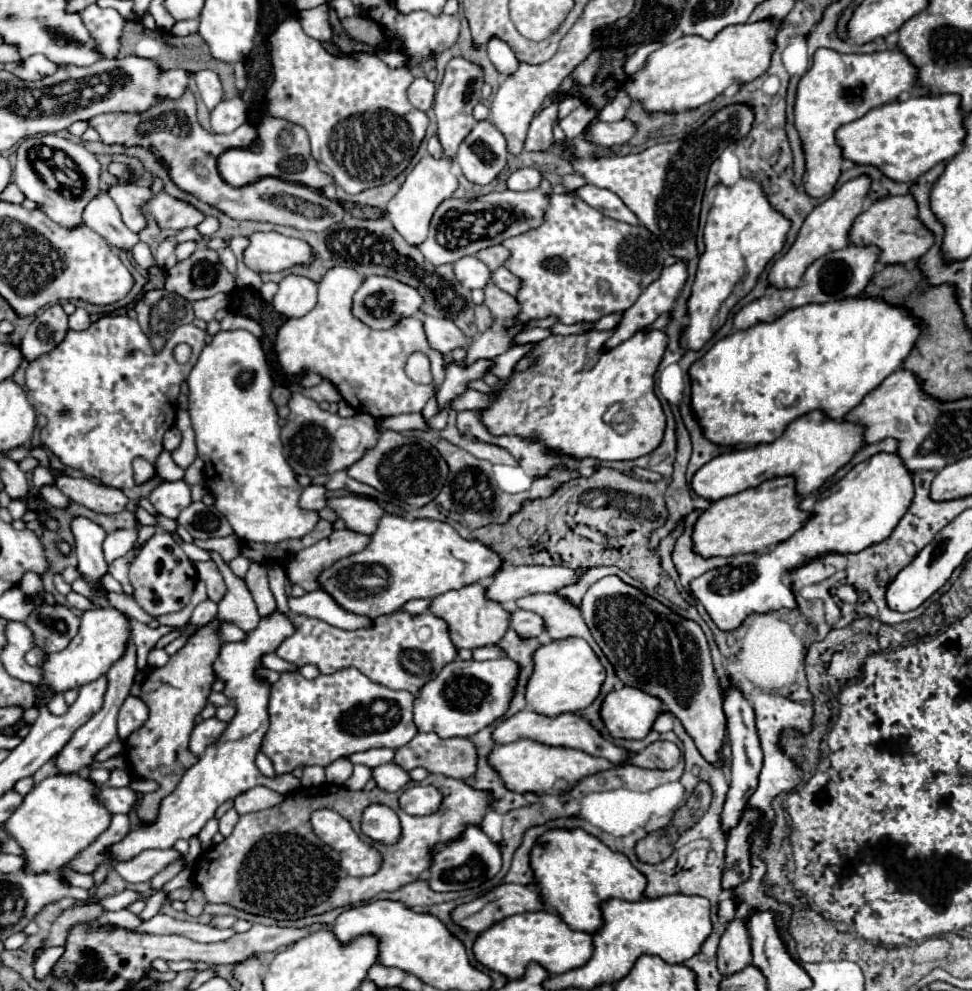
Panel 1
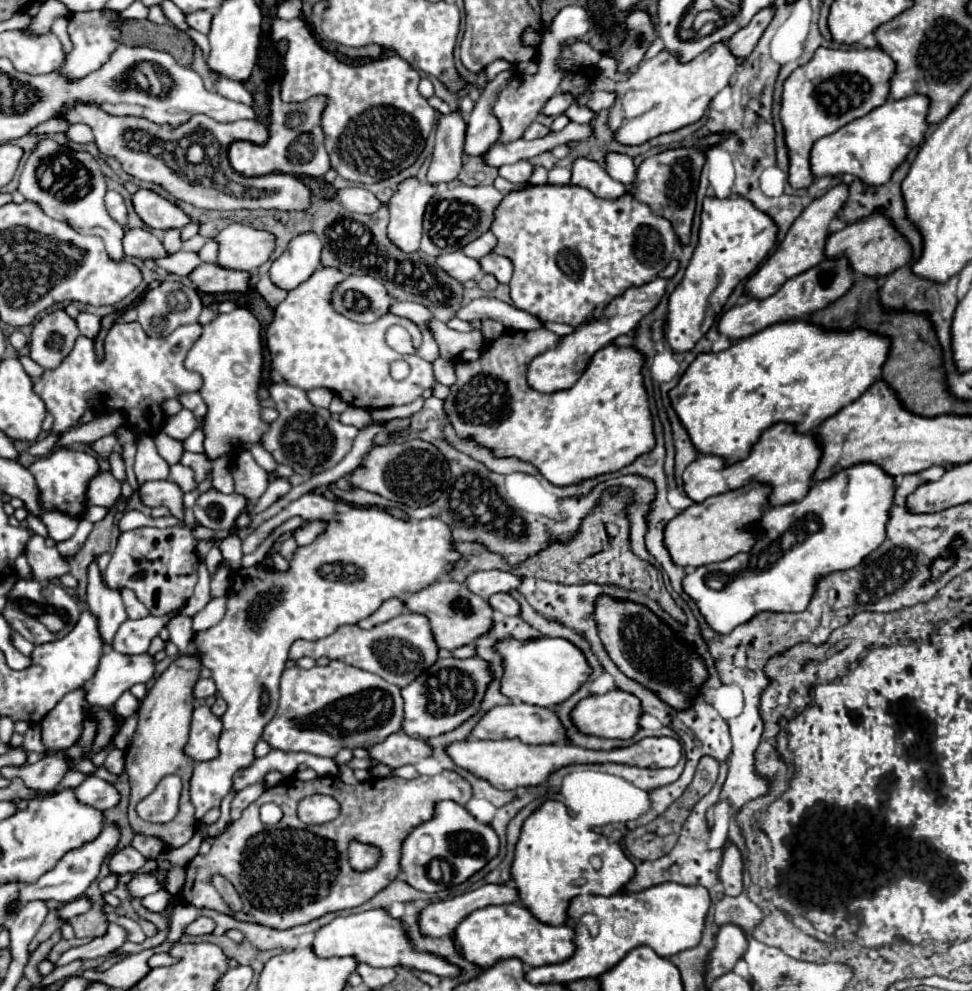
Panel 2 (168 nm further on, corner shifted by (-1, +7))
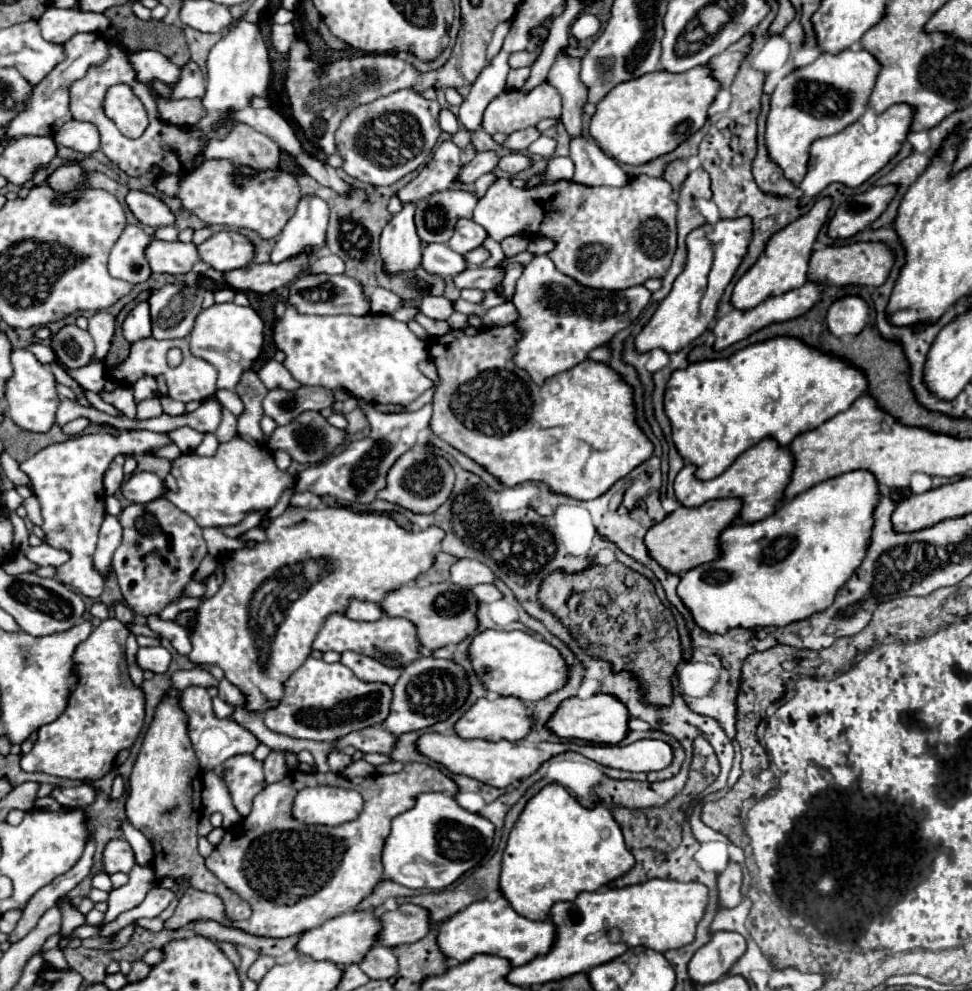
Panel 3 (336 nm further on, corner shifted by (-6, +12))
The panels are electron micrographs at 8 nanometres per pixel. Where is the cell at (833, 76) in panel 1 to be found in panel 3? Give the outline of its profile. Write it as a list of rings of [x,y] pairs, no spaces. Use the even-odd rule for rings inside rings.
[[[844,49],[838,55],[822,53],[812,65],[802,67],[786,75],[770,95],[770,111],[766,117],[766,131],[764,131],[764,145],[768,149],[768,157],[784,171],[784,177],[798,185],[808,171],[808,149],[812,141],[820,137],[834,135],[848,125],[852,125],[866,109],[868,109],[868,93],[872,93],[872,85],[876,83],[876,73],[880,65],[872,61],[872,55],[864,49]]]

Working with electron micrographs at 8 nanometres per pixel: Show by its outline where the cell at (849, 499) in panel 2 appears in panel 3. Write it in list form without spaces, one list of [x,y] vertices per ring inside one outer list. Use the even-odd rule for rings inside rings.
[[[844,473],[844,477],[834,477],[832,481],[814,485],[800,493],[800,497],[782,503],[770,517],[758,523],[732,523],[718,537],[720,557],[710,565],[696,567],[686,573],[686,579],[682,575],[676,593],[692,613],[694,623],[710,633],[726,633],[734,627],[752,629],[758,625],[786,627],[790,623],[810,619],[834,601],[836,591],[852,577],[864,559],[868,533],[872,531],[872,509],[876,507],[878,495],[880,487],[872,473]]]

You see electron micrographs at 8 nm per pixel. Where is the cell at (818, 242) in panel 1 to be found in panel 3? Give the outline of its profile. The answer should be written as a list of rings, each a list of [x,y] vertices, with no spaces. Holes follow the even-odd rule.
[[[828,197],[816,199],[816,203],[812,205],[812,209],[806,215],[798,217],[788,227],[780,229],[778,233],[774,233],[768,239],[758,261],[734,285],[732,299],[730,299],[734,309],[740,309],[740,311],[752,309],[752,307],[760,305],[762,301],[766,301],[768,297],[776,297],[776,295],[782,295],[790,289],[798,289],[808,281],[808,277],[806,277],[808,275],[808,257],[812,255],[812,243],[816,241],[818,231],[826,223],[828,209],[830,209]]]

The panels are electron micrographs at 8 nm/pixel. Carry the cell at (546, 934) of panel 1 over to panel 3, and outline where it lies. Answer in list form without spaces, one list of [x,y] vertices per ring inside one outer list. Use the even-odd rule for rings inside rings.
[[[498,897],[496,901],[484,899],[442,921],[438,925],[436,943],[448,959],[460,963],[472,959],[478,953],[486,953],[504,957],[512,967],[520,967],[524,961],[532,961],[536,953],[548,953],[548,945],[552,945],[552,925],[548,925],[548,921],[530,921],[520,917],[504,897]]]

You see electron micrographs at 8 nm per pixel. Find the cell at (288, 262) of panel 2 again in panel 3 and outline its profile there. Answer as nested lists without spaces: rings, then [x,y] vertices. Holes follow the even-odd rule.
[[[302,195],[294,217],[286,223],[276,239],[272,263],[286,261],[300,249],[322,249],[328,227],[328,205],[316,195]]]

